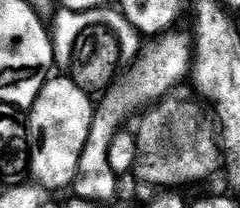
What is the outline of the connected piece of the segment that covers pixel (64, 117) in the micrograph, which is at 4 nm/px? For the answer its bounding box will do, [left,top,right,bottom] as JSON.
[26,76,97,189]

